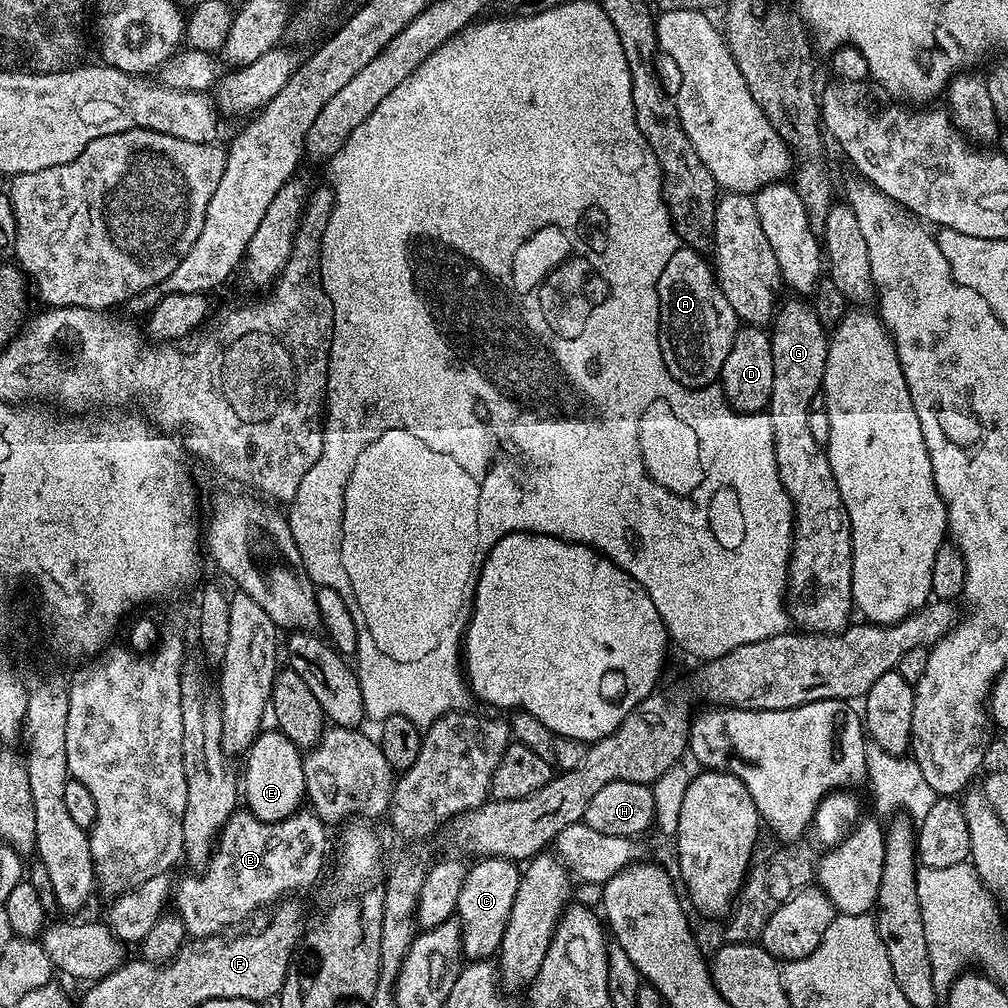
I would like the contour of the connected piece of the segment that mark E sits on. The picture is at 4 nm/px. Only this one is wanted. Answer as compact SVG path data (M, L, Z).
M265 729L257 736L246 754L244 780L242 776L242 796L243 799L244 796L246 798L245 807L247 811L260 821L265 821L268 824L285 820L286 817L290 817L293 813L299 811L306 798L304 756L301 749L290 742L280 729Z

